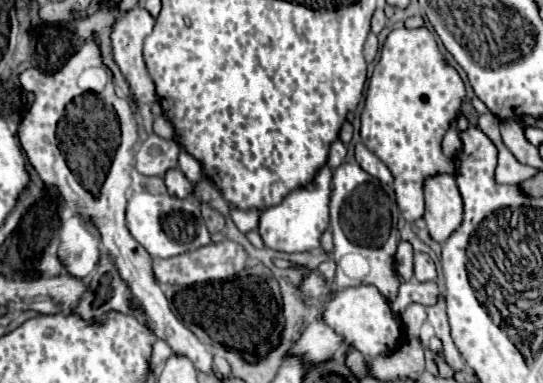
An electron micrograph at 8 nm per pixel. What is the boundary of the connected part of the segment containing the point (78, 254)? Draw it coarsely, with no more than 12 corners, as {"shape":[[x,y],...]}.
{"shape":[[78,216],[60,226],[58,260],[82,280],[100,258],[100,238]]}

